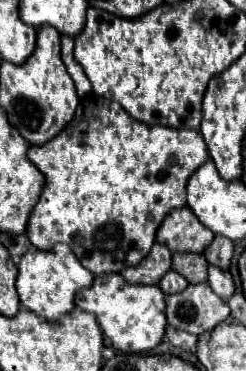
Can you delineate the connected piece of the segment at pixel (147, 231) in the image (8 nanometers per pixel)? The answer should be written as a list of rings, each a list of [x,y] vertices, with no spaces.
[[[90,94],[86,98],[80,100],[74,120],[50,142],[42,144],[42,146],[32,146],[28,150],[30,160],[36,164],[36,168],[46,176],[46,184],[44,190],[40,194],[40,202],[34,206],[30,220],[28,220],[28,238],[30,242],[42,250],[42,248],[50,248],[50,244],[58,244],[58,242],[66,242],[72,252],[78,256],[78,260],[82,262],[82,266],[86,266],[94,276],[102,276],[102,274],[120,274],[122,268],[134,268],[134,264],[140,264],[142,258],[146,256],[146,252],[150,252],[150,248],[156,242],[156,232],[162,224],[162,220],[168,216],[168,212],[186,206],[186,184],[190,180],[190,176],[198,170],[198,166],[202,166],[210,154],[206,152],[206,142],[202,140],[202,134],[198,130],[188,130],[188,128],[166,128],[166,126],[148,126],[148,124],[140,124],[138,120],[134,120],[116,100],[108,100],[96,94]]]

